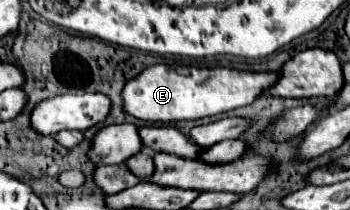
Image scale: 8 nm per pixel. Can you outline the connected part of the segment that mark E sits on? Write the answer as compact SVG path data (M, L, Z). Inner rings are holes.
M156 64L126 82L122 90L122 108L126 114L146 122L174 124L182 120L196 120L252 104L264 86L272 86L272 82L276 82L276 74L278 72Z

